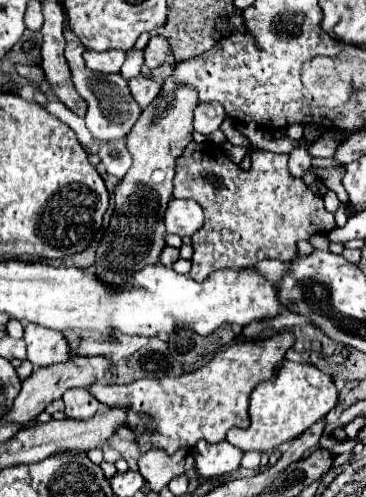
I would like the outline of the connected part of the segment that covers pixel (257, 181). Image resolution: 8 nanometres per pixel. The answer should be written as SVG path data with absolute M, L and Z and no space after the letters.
M191 142L185 152L177 158L177 176L175 176L175 198L191 198L201 204L205 212L205 224L191 236L193 258L189 276L195 280L207 278L207 274L223 268L243 270L265 258L291 262L297 254L297 242L309 240L313 234L329 232L335 228L333 216L325 210L323 198L315 196L301 178L293 178L287 170L287 154L273 154L257 150L253 152L253 164L249 170L241 170L231 162L225 152L211 142L195 144Z

